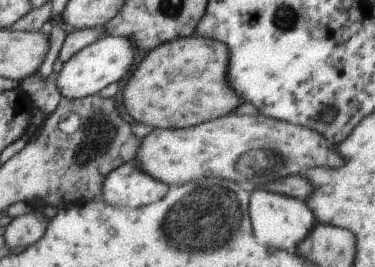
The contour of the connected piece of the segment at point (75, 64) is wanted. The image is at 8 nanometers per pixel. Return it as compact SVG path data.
M119 35L99 39L99 41L88 45L79 53L75 53L67 63L63 64L61 73L54 75L57 89L61 91L62 97L69 97L69 99L95 95L107 85L117 83L123 79L123 75L127 75L127 71L129 71L129 67L133 63L133 57L135 57L134 52L135 45L127 37Z

